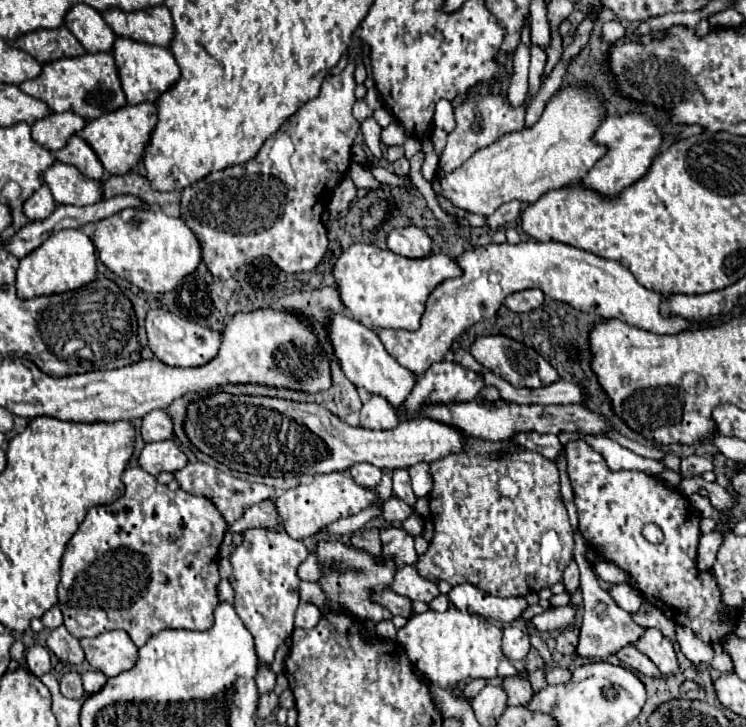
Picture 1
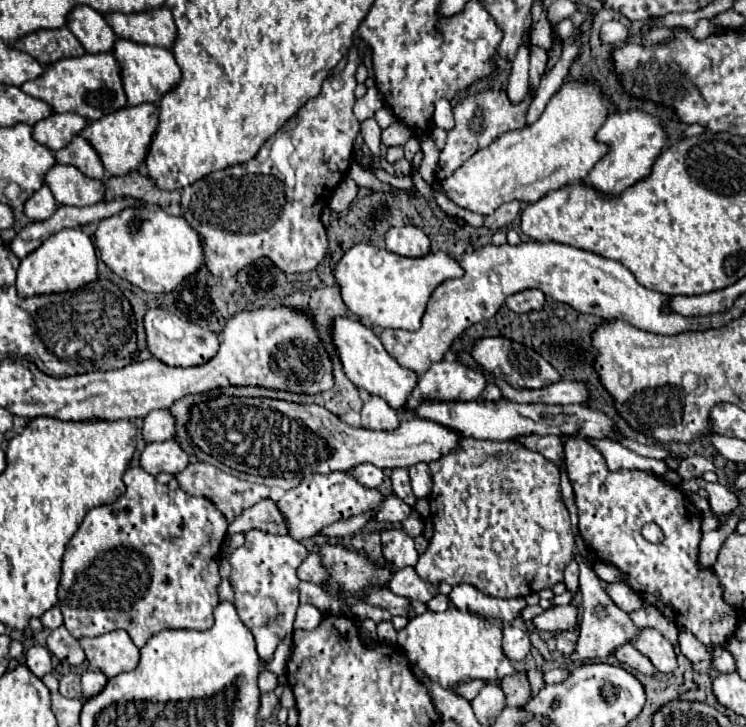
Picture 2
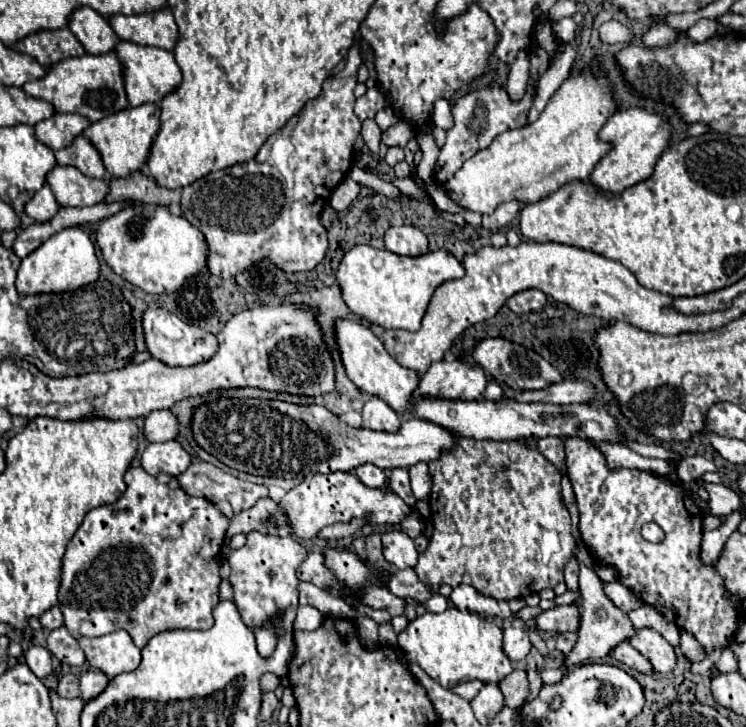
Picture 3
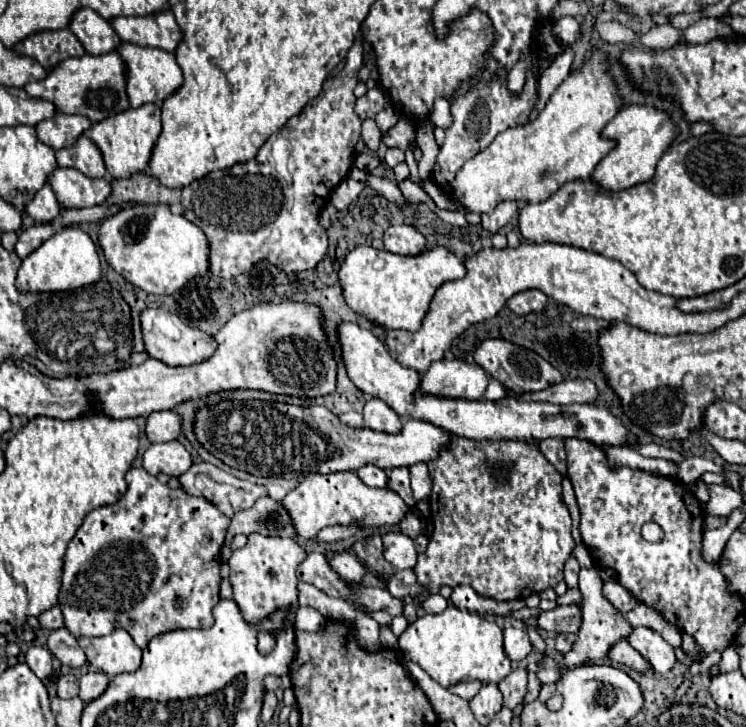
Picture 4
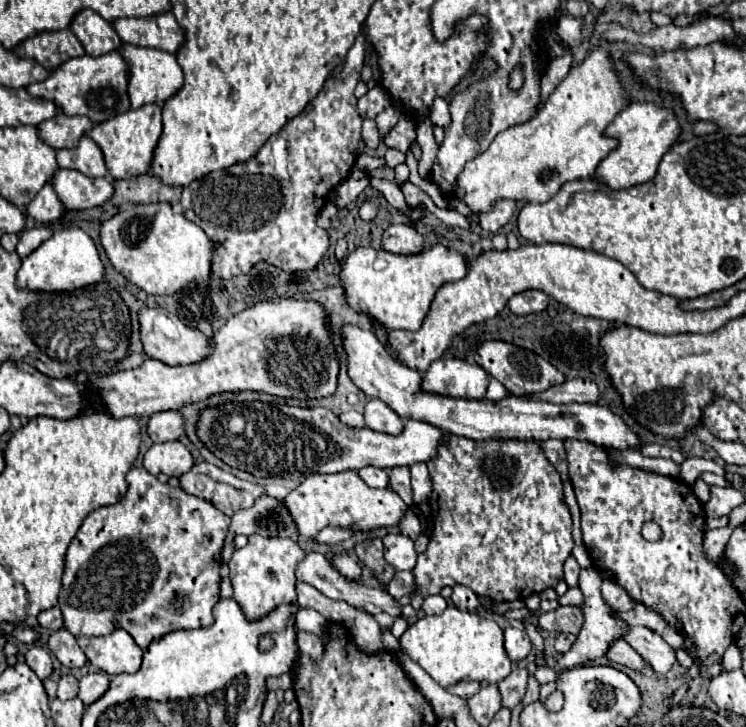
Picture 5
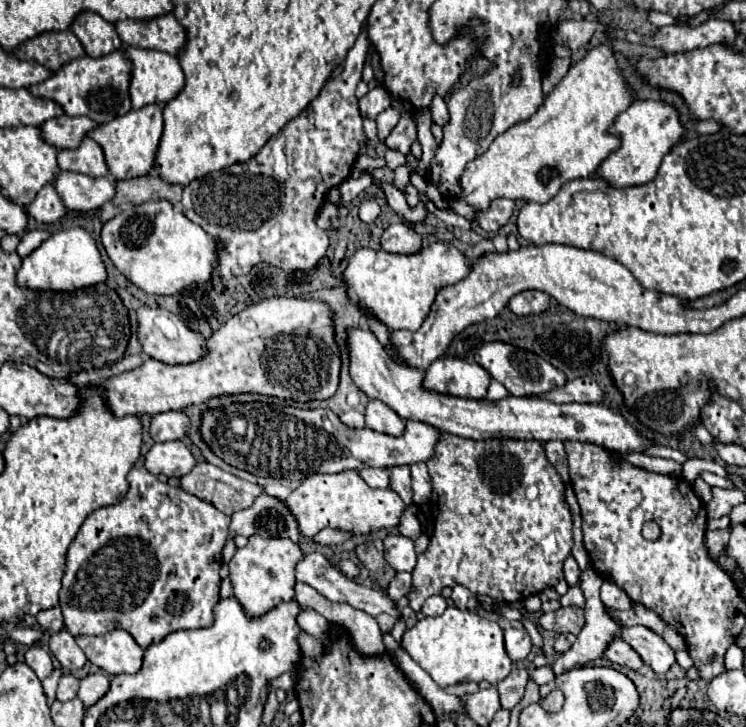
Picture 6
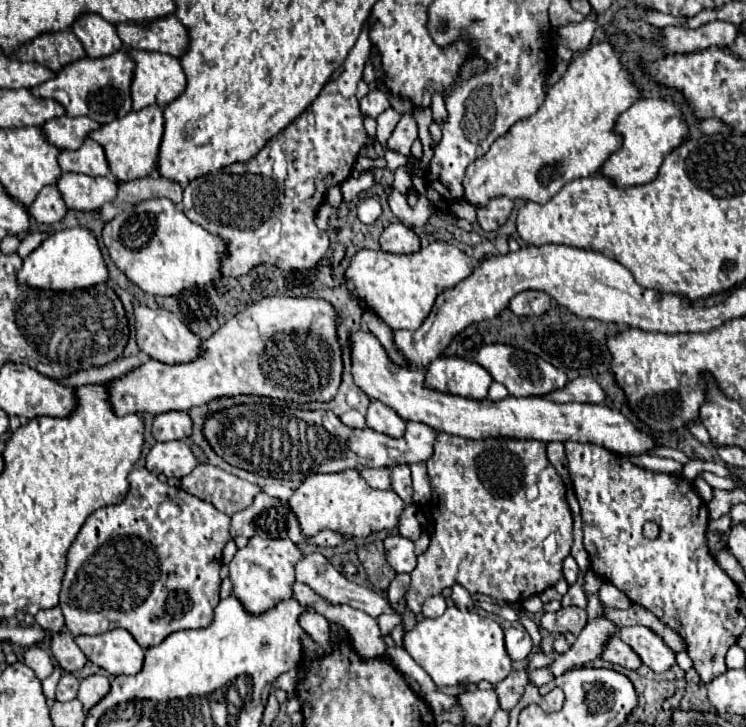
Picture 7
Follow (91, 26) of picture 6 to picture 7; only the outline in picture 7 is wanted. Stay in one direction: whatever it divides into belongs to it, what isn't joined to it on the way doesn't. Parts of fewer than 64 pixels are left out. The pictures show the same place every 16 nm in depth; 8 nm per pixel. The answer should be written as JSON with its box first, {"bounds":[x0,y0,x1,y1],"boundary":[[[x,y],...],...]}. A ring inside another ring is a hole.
{"bounds":[72,14,124,58],"boundary":[[[98,14],[80,16],[74,22],[72,32],[82,42],[88,58],[106,58],[124,48],[116,34],[116,28]]]}

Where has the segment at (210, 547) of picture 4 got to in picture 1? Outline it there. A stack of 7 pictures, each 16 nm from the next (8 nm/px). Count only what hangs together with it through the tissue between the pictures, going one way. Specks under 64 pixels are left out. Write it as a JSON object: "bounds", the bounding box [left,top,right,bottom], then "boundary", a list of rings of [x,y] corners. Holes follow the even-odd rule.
{"bounds":[58,466,228,648],"boundary":[[[140,466],[136,468],[128,468],[122,476],[122,482],[126,486],[126,492],[112,504],[106,504],[106,506],[96,506],[96,508],[90,508],[84,522],[80,524],[80,528],[76,530],[76,534],[72,536],[72,540],[68,542],[66,546],[66,552],[64,552],[64,558],[62,558],[62,580],[60,580],[60,586],[58,586],[58,606],[64,614],[64,626],[68,628],[68,632],[74,636],[74,638],[86,638],[86,636],[100,636],[104,632],[110,632],[110,630],[126,630],[128,636],[132,638],[132,642],[140,648],[146,644],[146,640],[166,628],[184,628],[184,630],[208,630],[212,624],[214,624],[214,618],[212,618],[212,612],[214,608],[218,606],[218,582],[220,582],[220,576],[218,576],[218,550],[220,550],[220,544],[222,544],[222,538],[224,538],[224,532],[228,528],[224,516],[218,512],[218,508],[204,496],[192,496],[184,490],[170,490],[168,486],[160,484],[156,478],[150,478],[148,472],[144,472]]]}

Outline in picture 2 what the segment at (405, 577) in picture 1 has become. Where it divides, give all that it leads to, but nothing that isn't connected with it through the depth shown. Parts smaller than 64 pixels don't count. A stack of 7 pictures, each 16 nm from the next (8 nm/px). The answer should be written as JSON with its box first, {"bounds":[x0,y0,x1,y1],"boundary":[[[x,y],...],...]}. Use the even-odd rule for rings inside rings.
{"bounds":[388,568,438,602],"boundary":[[[404,568],[404,570],[396,570],[396,574],[390,580],[388,586],[396,596],[404,596],[410,600],[418,600],[418,602],[428,602],[432,596],[438,594],[438,590],[420,580],[418,574],[414,572],[414,568]]]}

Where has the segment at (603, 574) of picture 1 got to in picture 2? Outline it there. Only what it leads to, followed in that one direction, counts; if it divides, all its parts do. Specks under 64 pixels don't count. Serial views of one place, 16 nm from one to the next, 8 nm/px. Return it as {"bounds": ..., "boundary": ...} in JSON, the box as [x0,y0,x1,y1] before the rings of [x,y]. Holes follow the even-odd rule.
{"bounds":[594,562,622,582],"boundary":[[[596,562],[596,564],[594,564],[594,570],[596,570],[598,578],[600,578],[600,580],[604,580],[604,582],[620,582],[620,580],[622,580],[620,570],[618,570],[616,566],[612,566],[612,564]]]}

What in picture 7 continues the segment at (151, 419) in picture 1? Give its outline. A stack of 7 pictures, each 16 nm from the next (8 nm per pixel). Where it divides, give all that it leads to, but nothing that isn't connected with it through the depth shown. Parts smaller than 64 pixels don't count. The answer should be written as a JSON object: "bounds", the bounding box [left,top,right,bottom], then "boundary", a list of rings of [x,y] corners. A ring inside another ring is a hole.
{"bounds":[152,412,192,442],"boundary":[[[166,412],[158,414],[152,426],[156,442],[184,440],[192,434],[192,418],[186,412]]]}

